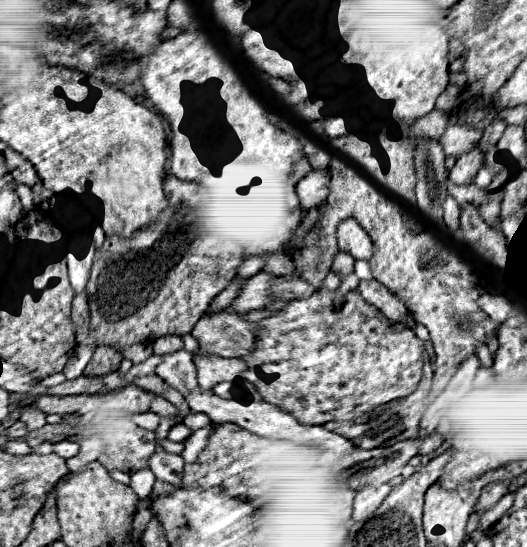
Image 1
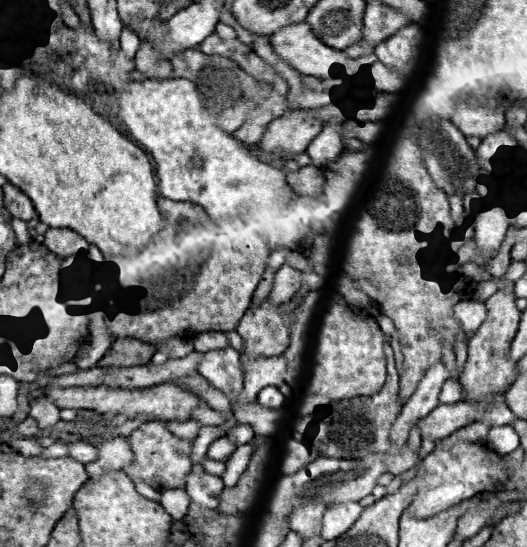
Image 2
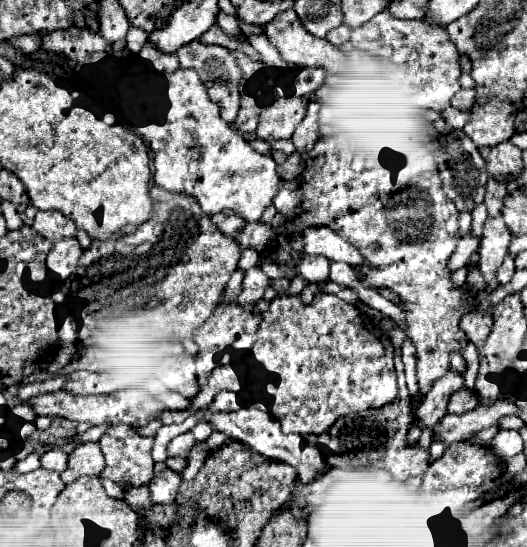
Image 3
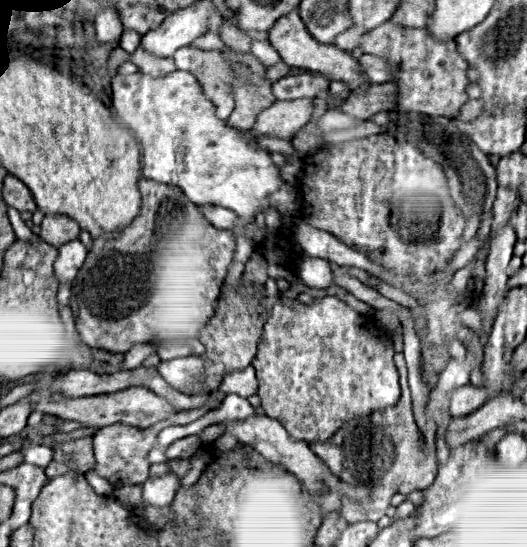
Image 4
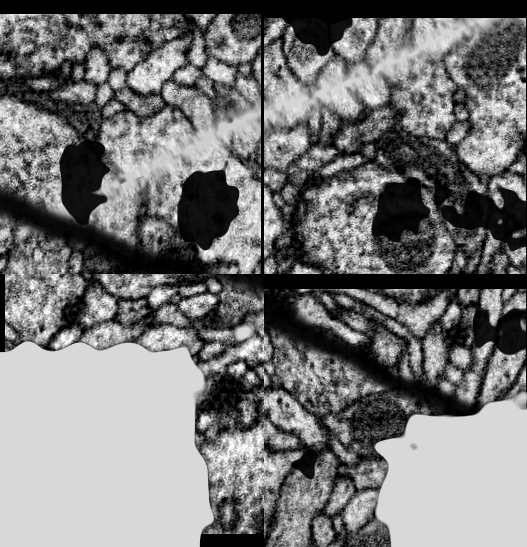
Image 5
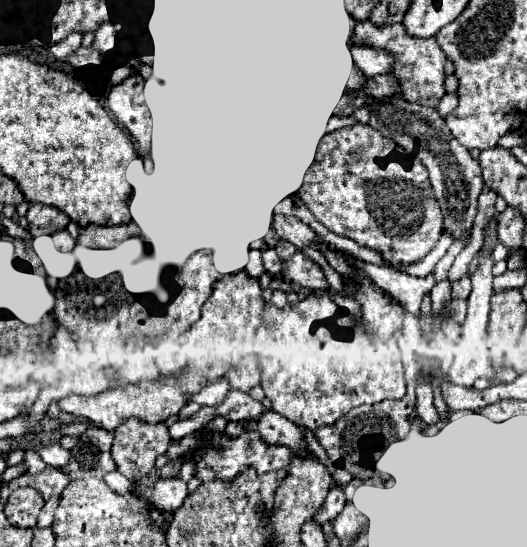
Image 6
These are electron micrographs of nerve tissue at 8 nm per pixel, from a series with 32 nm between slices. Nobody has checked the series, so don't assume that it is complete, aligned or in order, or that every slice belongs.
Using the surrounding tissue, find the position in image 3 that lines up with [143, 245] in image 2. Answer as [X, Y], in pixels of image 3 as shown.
[131, 233]

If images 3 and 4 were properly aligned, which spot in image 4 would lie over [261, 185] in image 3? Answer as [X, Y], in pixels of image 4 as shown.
[252, 181]

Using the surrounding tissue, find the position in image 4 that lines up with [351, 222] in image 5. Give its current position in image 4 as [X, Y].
[363, 190]

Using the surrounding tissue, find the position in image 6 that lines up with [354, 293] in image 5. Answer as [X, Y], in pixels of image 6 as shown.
[349, 260]

